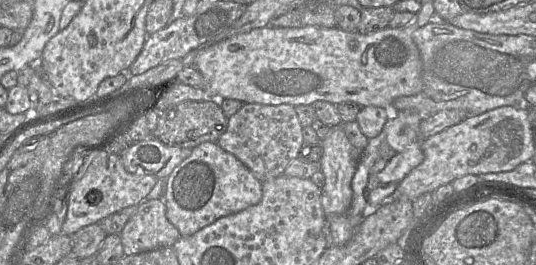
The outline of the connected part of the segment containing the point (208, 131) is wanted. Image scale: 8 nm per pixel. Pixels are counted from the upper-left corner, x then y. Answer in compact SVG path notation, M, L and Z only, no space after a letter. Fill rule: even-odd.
M219 99L184 101L159 114L154 137L167 146L193 149L205 142L217 142L227 126Z

